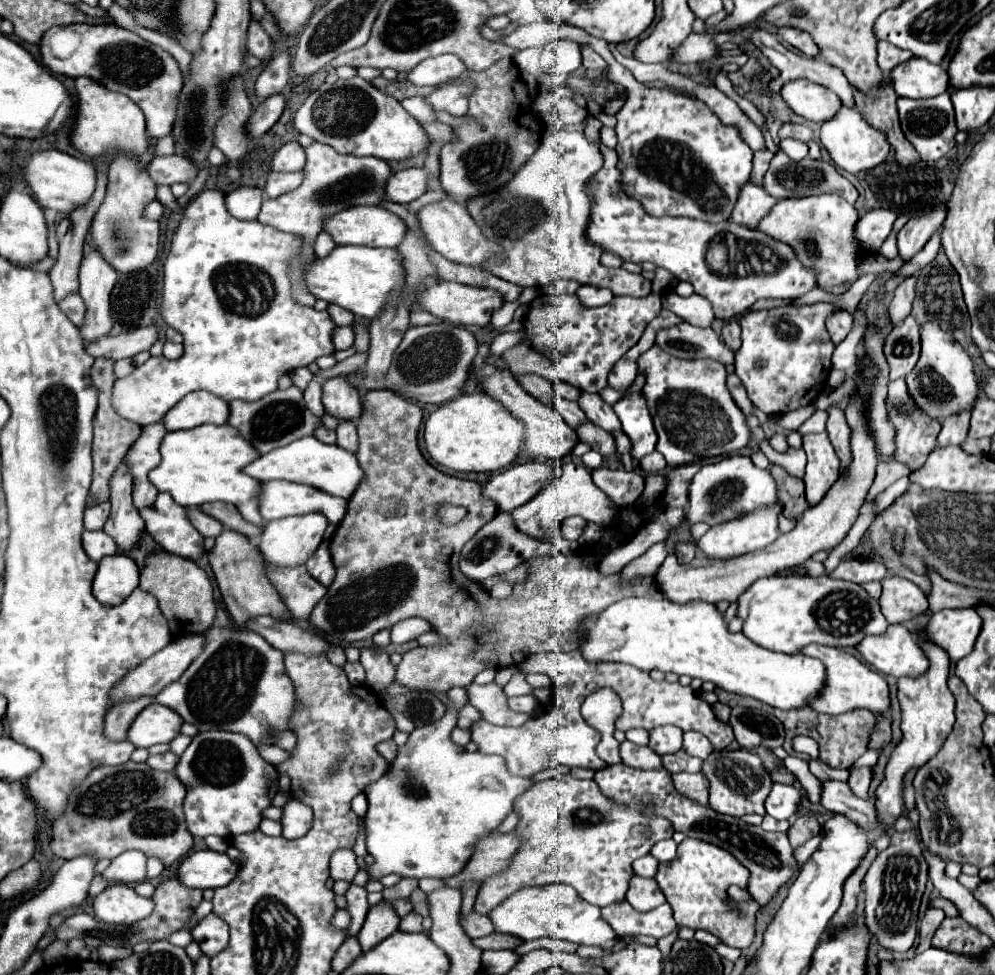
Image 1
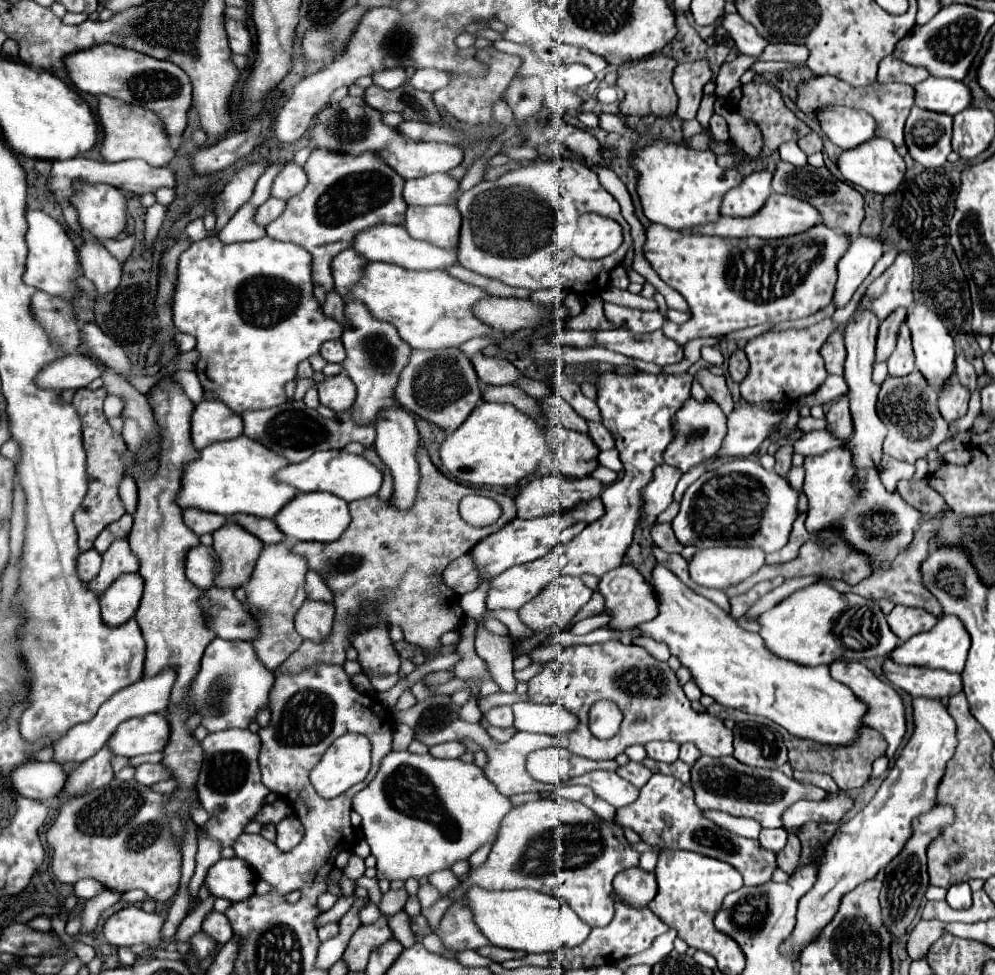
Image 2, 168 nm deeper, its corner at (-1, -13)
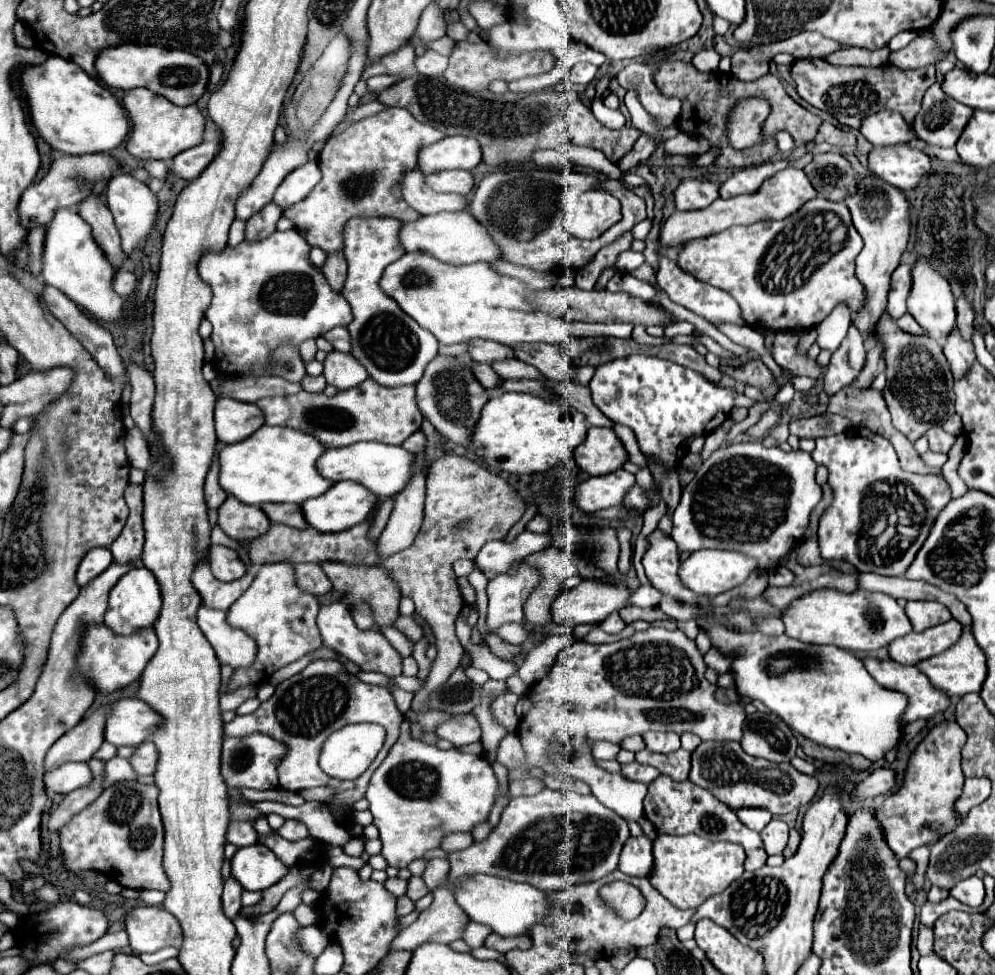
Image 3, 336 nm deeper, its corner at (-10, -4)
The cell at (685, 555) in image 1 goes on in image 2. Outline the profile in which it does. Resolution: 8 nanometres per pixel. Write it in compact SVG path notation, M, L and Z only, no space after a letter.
M656 523L652 527L652 539L656 543L658 549L666 551L666 553L682 553L684 547L680 547L680 543L676 541L676 535L672 531L672 527L668 523Z

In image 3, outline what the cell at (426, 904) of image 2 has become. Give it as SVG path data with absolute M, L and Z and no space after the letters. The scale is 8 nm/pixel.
M433 858L427 862L425 872L423 872L423 880L427 884L429 890L435 890L439 886L439 882L449 874L449 862L445 858Z

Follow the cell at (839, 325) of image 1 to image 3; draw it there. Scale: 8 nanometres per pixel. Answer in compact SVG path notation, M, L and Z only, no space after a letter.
M851 324L845 340L835 350L829 366L823 372L823 390L829 396L833 396L841 388L853 384L855 378L859 376L859 372L863 370L865 354L867 354L863 342L865 342L865 338L857 330L857 326Z

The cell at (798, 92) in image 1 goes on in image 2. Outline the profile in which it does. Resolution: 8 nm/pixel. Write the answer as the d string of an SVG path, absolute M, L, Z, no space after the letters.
M840 105L820 107L814 117L822 129L822 133L836 143L840 149L856 147L864 143L864 139L874 137L876 123L860 109L848 109Z

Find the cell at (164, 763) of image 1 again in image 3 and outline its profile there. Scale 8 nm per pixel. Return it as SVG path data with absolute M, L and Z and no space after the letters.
M145 740L141 742L133 756L129 758L129 764L133 766L133 770L139 774L139 776L145 776L145 774L153 774L155 770L155 764L157 764L157 748L153 746L151 740Z

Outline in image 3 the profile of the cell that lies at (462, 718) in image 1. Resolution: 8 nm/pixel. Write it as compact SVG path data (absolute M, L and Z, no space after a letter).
M472 665L465 669L465 674L472 682L479 685L483 685L490 680L489 675L485 671L479 670Z

